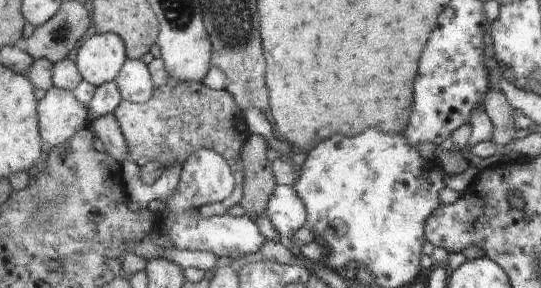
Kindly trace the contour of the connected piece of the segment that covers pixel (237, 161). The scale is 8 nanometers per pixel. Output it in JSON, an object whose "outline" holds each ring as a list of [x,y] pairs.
{"outline":[[[159,57],[147,64],[153,80],[153,95],[143,103],[122,100],[113,112],[120,125],[126,148],[132,161],[139,167],[148,162],[160,162],[163,167],[174,162],[183,163],[200,149],[219,151],[232,162],[236,170],[236,194],[228,197],[226,208],[236,206],[243,200],[244,167],[242,152],[246,138],[250,136],[244,122],[244,112],[236,106],[235,98],[226,89],[212,90],[204,83],[175,80],[167,73]]]}

